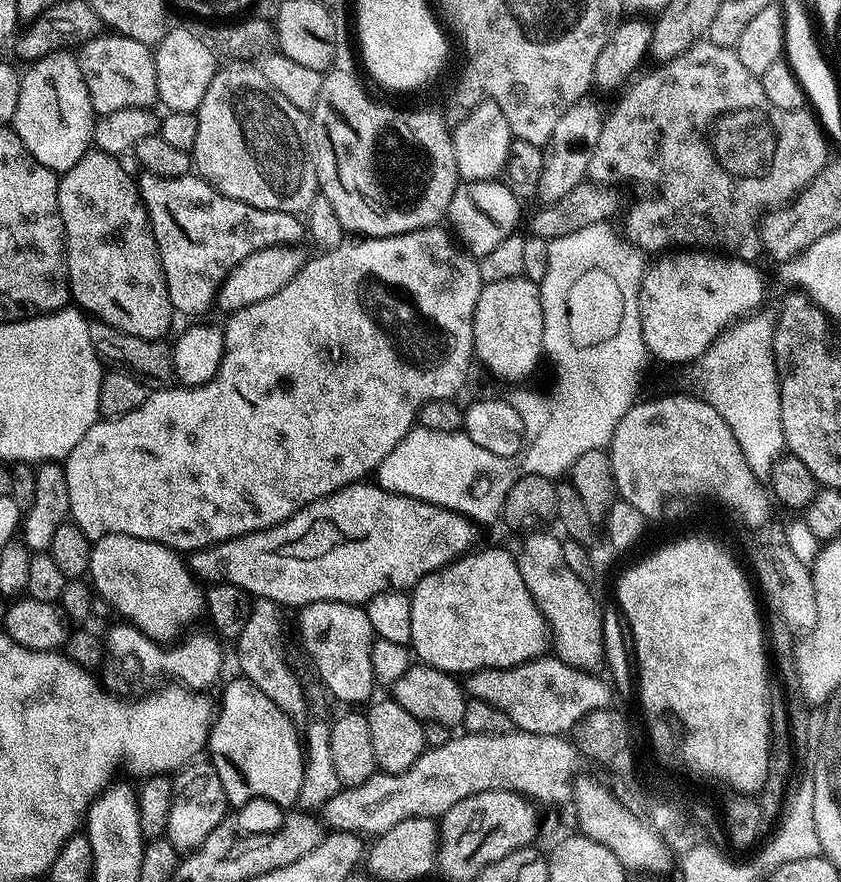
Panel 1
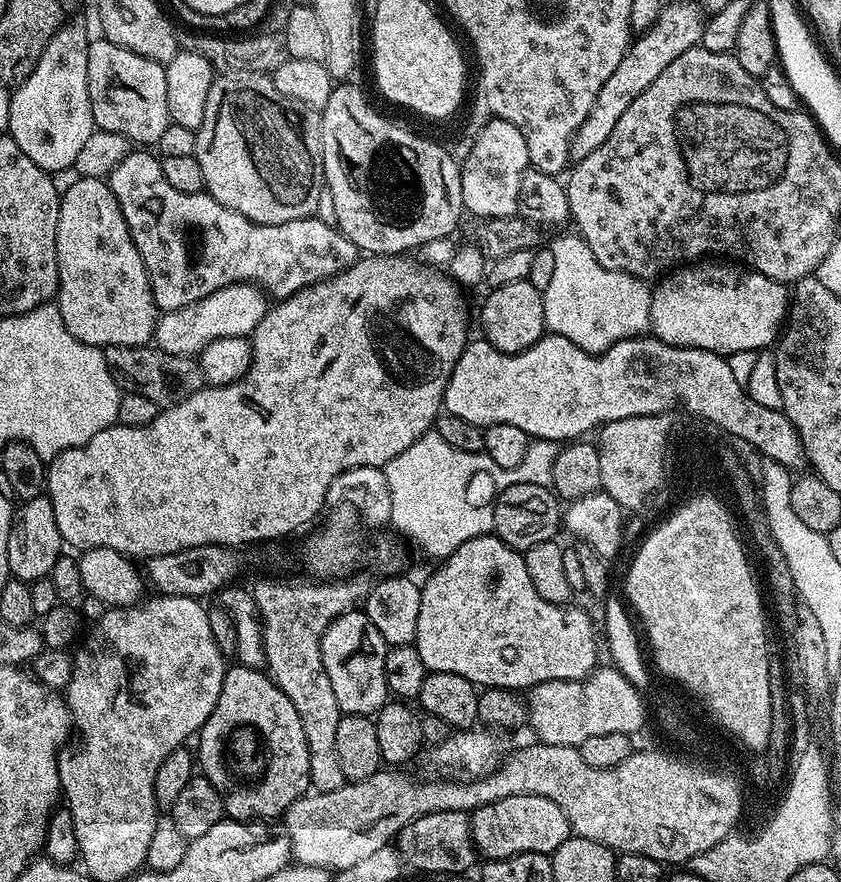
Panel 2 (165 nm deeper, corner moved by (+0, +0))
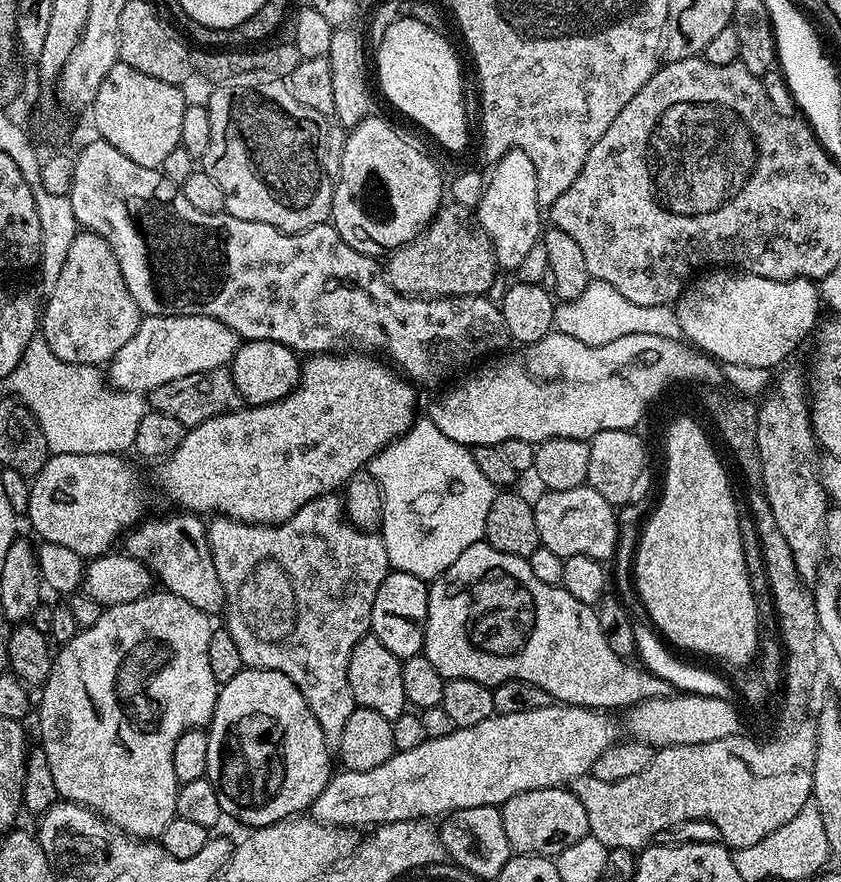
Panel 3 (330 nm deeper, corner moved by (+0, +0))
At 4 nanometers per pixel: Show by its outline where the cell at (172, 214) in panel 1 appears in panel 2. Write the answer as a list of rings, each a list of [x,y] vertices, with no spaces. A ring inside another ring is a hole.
[[[151,151],[129,152],[126,158],[122,158],[122,162],[118,162],[118,166],[107,177],[107,182],[118,198],[118,206],[142,254],[156,307],[161,313],[190,306],[214,294],[214,290],[222,290],[231,284],[254,284],[263,288],[269,297],[282,301],[320,280],[330,279],[356,263],[358,249],[354,242],[350,242],[350,238],[341,234],[336,225],[327,225],[316,215],[294,222],[259,224],[222,206],[222,202],[218,202],[205,191],[182,194],[182,190],[174,190],[174,186],[166,182],[166,174],[162,174],[160,160],[148,152]]]

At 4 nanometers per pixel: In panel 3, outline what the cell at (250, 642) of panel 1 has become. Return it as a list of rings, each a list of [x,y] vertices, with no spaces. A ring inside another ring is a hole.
[[[183,510],[175,514],[177,516],[149,515],[141,520],[123,537],[123,551],[150,569],[153,577],[164,583],[161,584],[163,591],[184,596],[190,606],[198,606],[198,610],[210,618],[216,618],[219,612],[221,615],[225,611],[226,590],[218,578],[218,569],[214,567],[214,558],[210,554],[205,521],[199,515]]]

